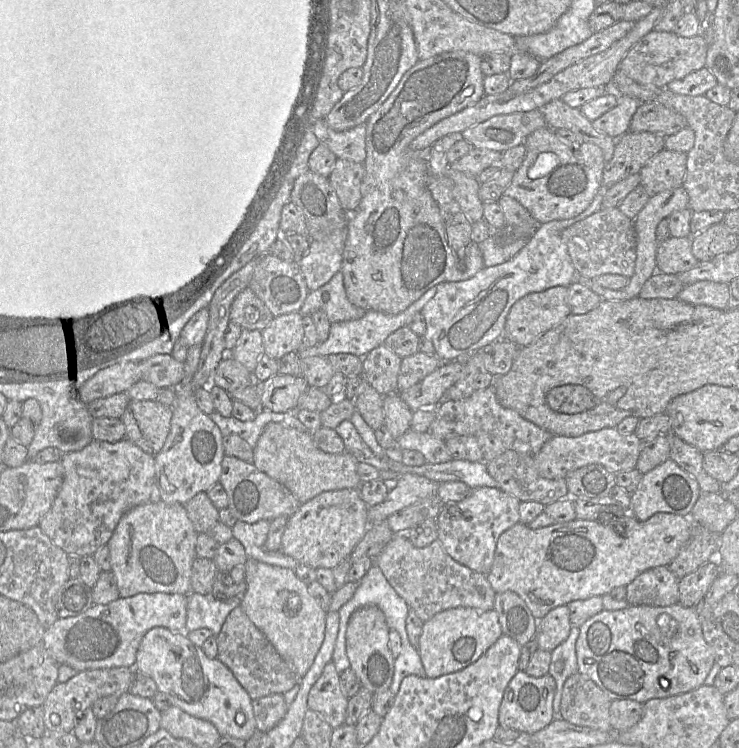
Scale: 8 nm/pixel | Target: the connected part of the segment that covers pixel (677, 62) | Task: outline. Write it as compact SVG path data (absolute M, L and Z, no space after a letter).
M653 29L631 47L618 69L640 85L666 88L670 82L705 67L707 49L708 44L702 36L682 37Z

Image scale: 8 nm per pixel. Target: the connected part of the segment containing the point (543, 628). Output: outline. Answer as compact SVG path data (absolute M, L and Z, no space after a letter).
M567 605L558 606L550 610L542 619L537 621L537 629L534 639L538 648L545 651L553 651L569 636L572 624Z

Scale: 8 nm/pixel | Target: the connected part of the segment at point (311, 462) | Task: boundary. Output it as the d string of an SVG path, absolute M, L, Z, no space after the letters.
M278 423L267 424L253 449L253 465L288 489L303 504L316 495L340 489L359 489L358 461L348 453L328 454L318 449L308 431Z

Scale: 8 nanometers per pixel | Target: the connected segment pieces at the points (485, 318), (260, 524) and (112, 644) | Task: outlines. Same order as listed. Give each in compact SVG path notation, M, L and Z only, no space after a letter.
M600 189L581 214L570 219L538 224L526 245L510 260L483 268L468 280L437 285L435 296L420 312L426 323L423 336L432 342L437 359L441 363L464 361L502 338L507 315L519 299L556 286L568 287L576 282L576 269L560 234L564 229L602 210L602 198L603 189Z
M237 520L232 528L232 534L233 538L243 545L248 559L294 569L298 563L295 559L280 550L267 551L265 549L264 545L269 528L270 521L268 520L260 520L253 524Z
M139 593L103 605L94 604L74 617L58 618L43 635L42 644L59 665L68 665L77 672L128 667L134 669L137 650L144 635L154 627L165 627L171 632L186 632L187 595L169 593Z

